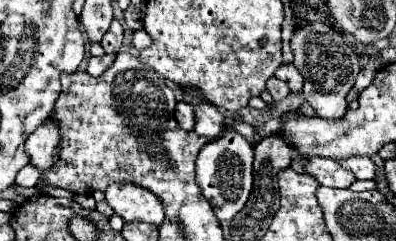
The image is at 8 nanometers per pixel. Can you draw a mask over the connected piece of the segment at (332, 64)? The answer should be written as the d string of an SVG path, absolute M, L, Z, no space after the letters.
M306 21L300 27L294 29L294 35L290 39L290 49L294 53L294 67L304 77L304 97L312 105L312 109L322 119L338 119L346 113L346 95L352 89L356 75L360 71L358 55L352 51L350 45L344 43L342 35L316 21Z

